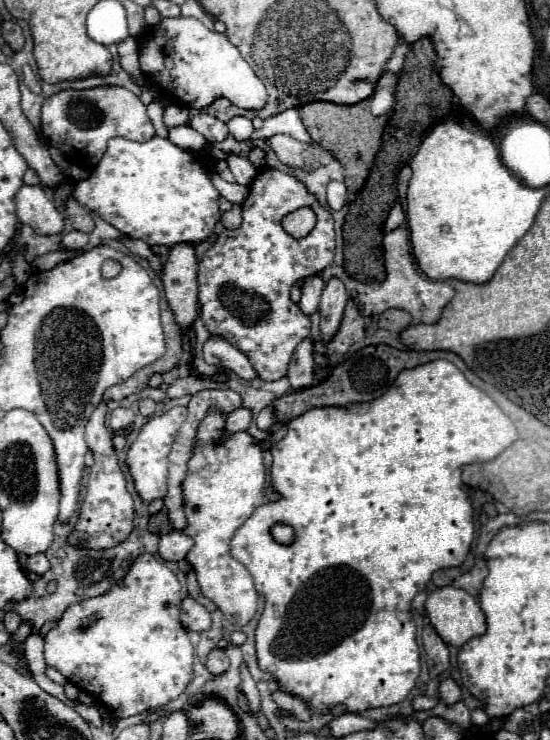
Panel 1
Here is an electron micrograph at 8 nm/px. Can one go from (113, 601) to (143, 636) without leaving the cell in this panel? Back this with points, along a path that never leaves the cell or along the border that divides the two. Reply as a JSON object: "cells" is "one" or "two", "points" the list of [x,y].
{"cells":"one","points":[[133,634]]}

